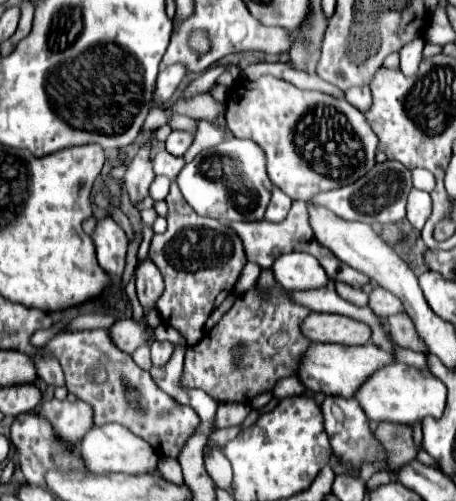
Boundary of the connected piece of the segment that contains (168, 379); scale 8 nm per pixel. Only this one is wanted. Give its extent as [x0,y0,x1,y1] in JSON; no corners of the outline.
[150,344,186,398]

